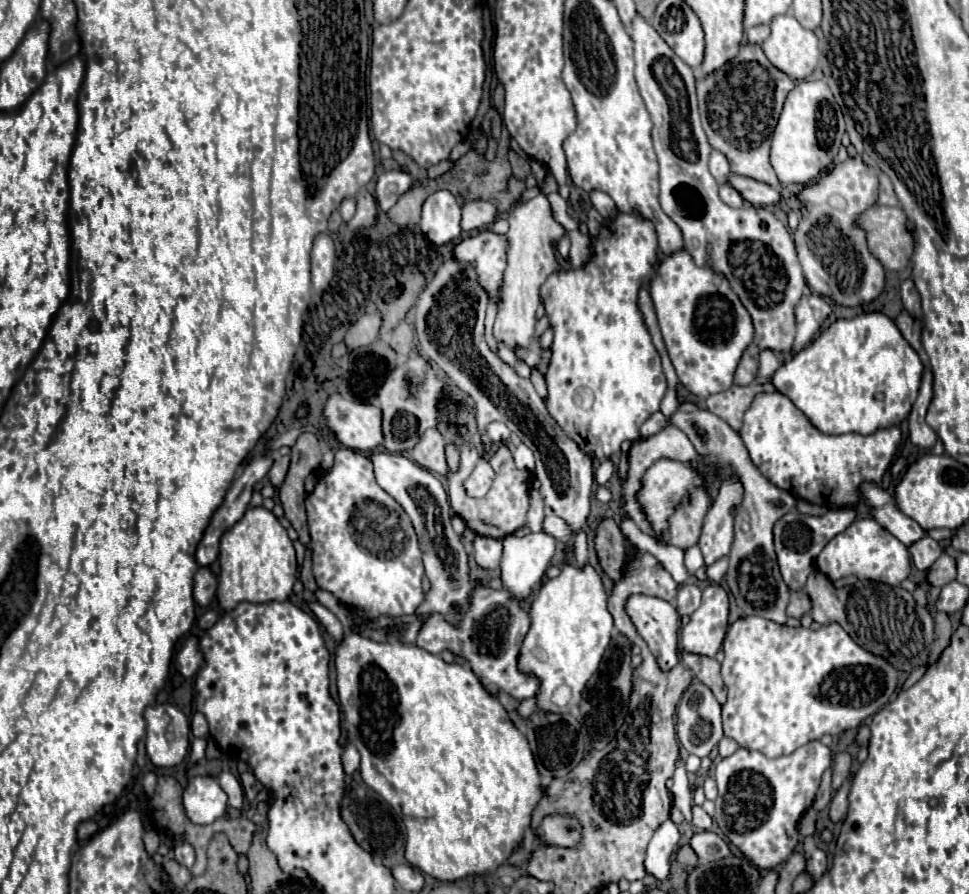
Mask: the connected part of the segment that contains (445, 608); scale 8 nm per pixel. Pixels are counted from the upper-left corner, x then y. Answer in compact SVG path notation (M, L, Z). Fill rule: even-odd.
M375 453L371 455L373 467L375 467L375 477L379 487L389 493L409 515L415 533L419 537L419 547L423 551L423 565L425 565L425 575L431 581L431 589L425 595L425 601L417 609L417 613L439 613L449 621L453 627L459 627L465 611L471 603L473 595L473 581L469 575L469 563L467 563L467 553L465 547L455 535L451 527L451 505L447 499L447 493L441 485L441 481L425 471L423 467L415 465L403 455L391 455L391 453Z

